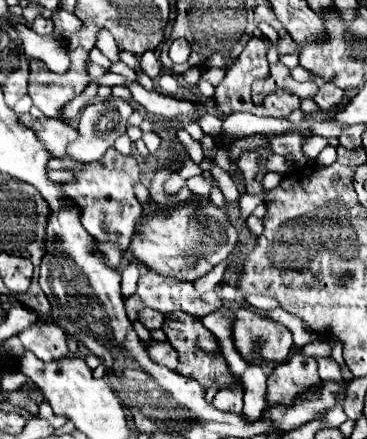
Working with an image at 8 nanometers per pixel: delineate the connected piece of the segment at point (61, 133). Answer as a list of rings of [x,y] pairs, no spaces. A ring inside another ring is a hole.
[[[24,113],[20,115],[20,121],[28,125],[36,133],[36,137],[48,147],[48,151],[56,157],[66,157],[66,145],[78,137],[76,129],[62,119],[36,119],[30,113]]]

